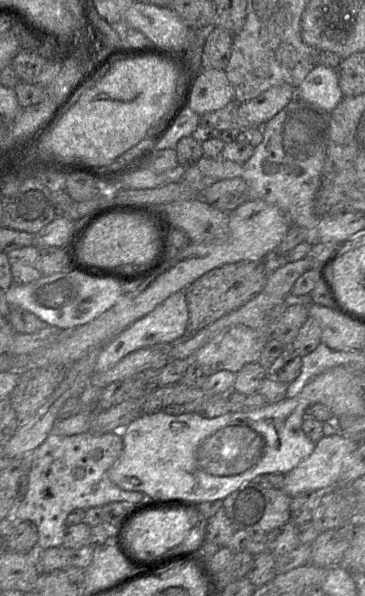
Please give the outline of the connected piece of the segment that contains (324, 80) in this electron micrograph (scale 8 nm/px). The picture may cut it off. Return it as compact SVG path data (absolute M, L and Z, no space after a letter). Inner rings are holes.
M316 65L304 81L295 88L295 99L317 106L331 113L342 100L337 70Z

